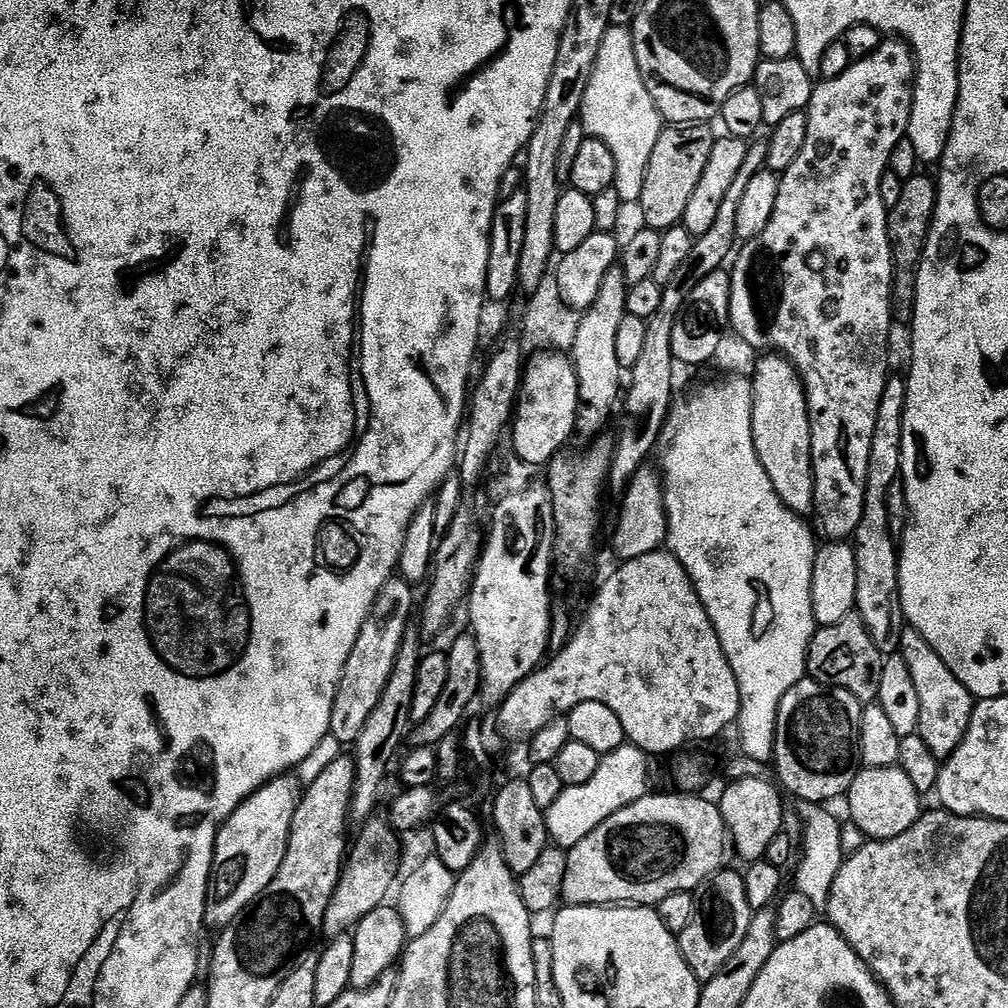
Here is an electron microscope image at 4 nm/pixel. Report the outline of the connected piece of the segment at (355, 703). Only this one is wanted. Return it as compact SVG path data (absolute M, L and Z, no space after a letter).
M403 578L388 580L386 586L382 586L382 590L372 607L372 613L366 618L366 622L358 634L358 642L354 642L354 650L350 650L350 658L346 662L340 685L336 691L334 710L330 718L330 735L343 746L355 745L356 739L362 734L362 726L366 726L366 718L370 718L370 714L374 714L374 706L378 706L378 702L382 698L382 690L386 690L386 682L390 682L390 674L394 670L394 662L398 658L400 643L404 633L410 628L408 619L411 616L413 619L414 616L412 592L414 592L413 585L409 584L407 580Z

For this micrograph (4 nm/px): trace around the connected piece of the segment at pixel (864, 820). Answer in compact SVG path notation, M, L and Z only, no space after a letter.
M899 766L861 767L860 773L848 787L847 800L848 812L852 815L853 822L865 832L868 840L898 838L898 834L906 834L906 830L910 830L910 826L914 826L914 822L922 814L922 794L914 790L910 778L906 778L906 774Z

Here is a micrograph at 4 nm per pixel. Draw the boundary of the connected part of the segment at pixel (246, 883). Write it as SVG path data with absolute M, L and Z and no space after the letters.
M289 778L268 781L259 788L228 819L216 835L216 849L212 855L212 876L208 880L208 897L204 907L204 927L211 930L227 928L254 898L270 886L282 866L282 858L288 849L288 836L292 819L296 813L298 792L296 784Z

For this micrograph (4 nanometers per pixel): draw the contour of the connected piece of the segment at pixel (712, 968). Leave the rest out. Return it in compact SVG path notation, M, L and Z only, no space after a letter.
M721 870L706 878L694 893L694 918L682 934L680 952L686 958L697 980L705 982L714 978L730 956L738 950L754 915L750 902L746 902L744 877L739 871Z

